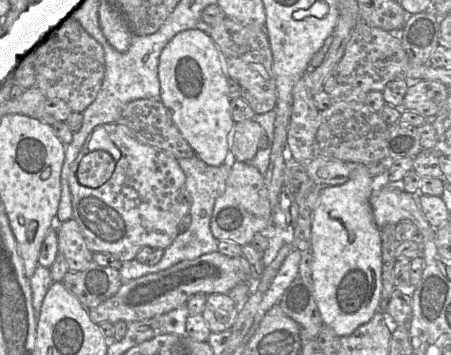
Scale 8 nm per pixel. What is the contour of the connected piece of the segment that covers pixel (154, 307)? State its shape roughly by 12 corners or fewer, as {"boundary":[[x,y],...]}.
{"boundary":[[220,252],[124,282],[88,309],[96,324],[149,319],[195,294],[248,283]]}

